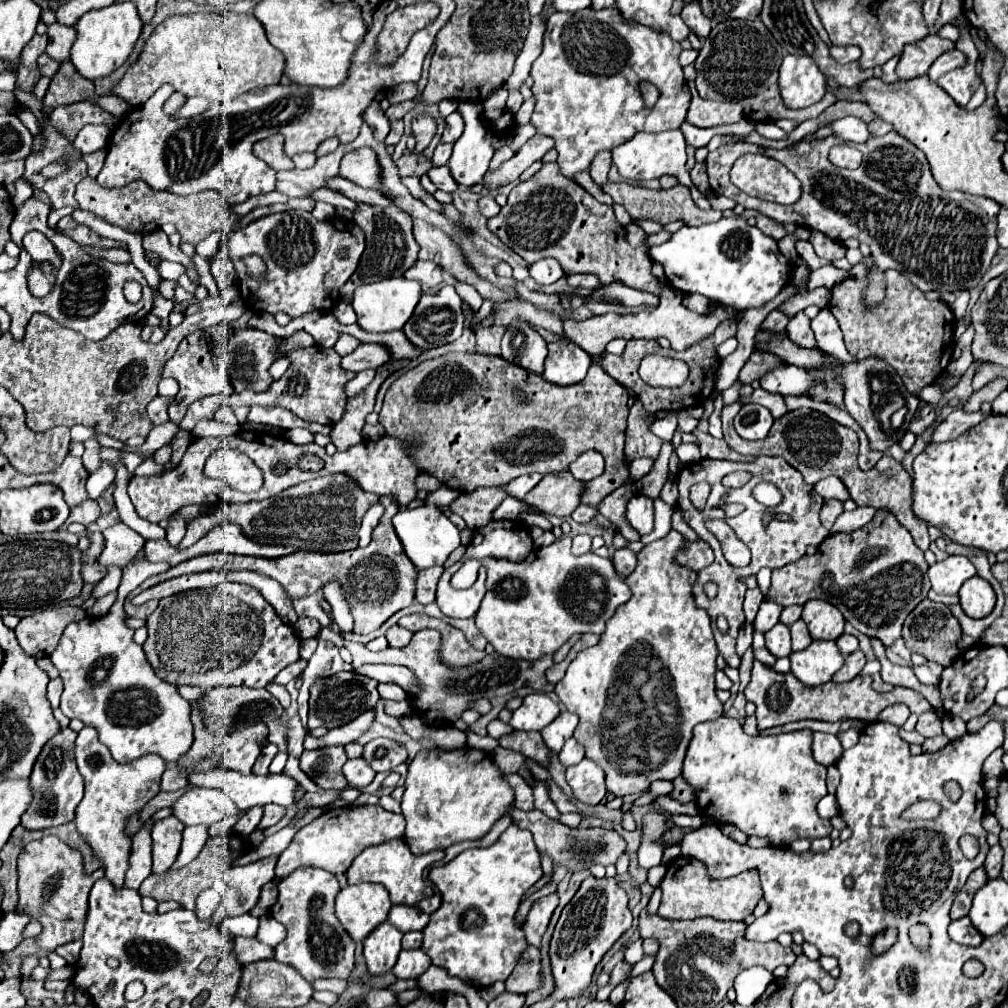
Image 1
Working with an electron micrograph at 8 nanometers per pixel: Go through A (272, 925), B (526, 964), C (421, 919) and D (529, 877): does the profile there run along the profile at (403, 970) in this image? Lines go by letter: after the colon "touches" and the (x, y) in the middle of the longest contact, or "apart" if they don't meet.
A: apart
B: apart
C: apart
D: touches (427, 954)

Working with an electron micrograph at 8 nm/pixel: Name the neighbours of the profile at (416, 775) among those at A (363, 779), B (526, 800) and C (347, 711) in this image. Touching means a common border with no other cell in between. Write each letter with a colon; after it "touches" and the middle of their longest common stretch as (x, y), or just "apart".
A: apart
B: touches (512, 787)
C: apart

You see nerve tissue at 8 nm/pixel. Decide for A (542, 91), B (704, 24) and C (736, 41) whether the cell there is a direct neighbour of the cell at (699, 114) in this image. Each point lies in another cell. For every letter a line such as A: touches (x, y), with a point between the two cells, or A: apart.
A: touches (690, 100)
B: apart
C: touches (718, 100)

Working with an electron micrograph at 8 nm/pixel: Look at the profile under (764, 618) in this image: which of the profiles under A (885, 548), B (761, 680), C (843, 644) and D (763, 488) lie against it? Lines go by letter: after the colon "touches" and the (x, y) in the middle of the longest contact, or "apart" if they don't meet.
A: touches (775, 602)
B: apart
C: apart
D: apart

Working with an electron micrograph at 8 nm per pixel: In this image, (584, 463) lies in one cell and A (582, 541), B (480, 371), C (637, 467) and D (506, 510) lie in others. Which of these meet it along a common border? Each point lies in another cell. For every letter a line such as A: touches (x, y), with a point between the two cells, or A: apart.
A: apart
B: touches (598, 453)
C: apart
D: apart

